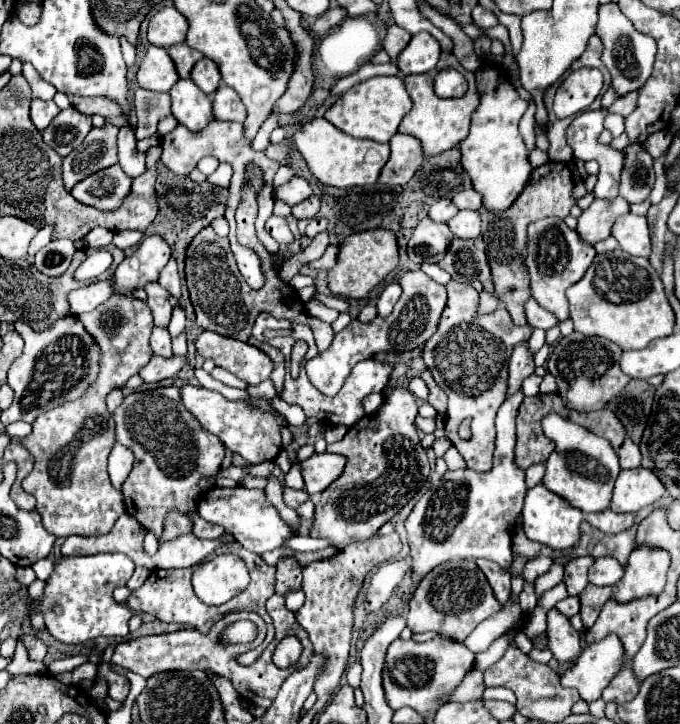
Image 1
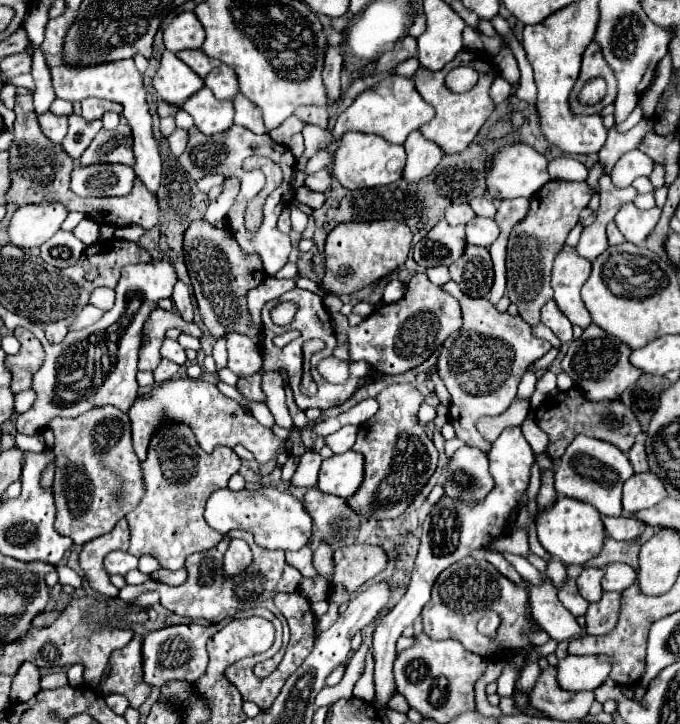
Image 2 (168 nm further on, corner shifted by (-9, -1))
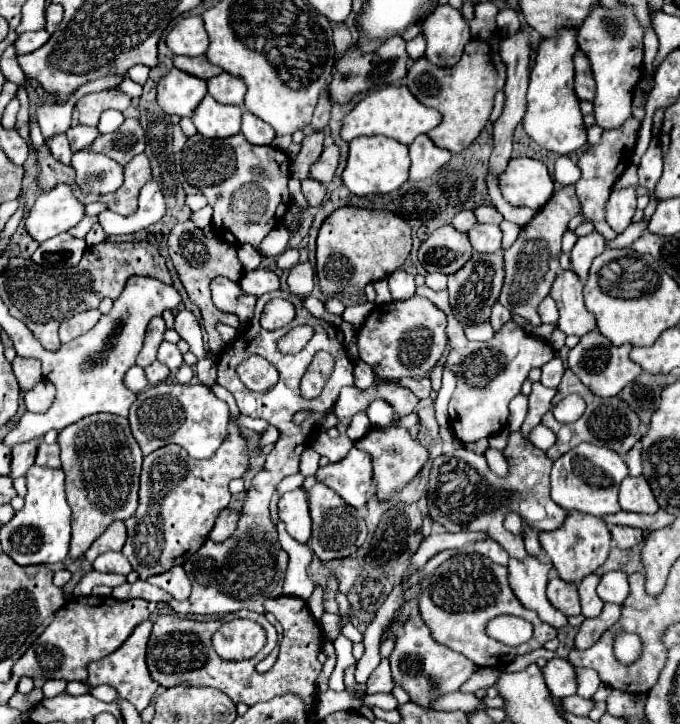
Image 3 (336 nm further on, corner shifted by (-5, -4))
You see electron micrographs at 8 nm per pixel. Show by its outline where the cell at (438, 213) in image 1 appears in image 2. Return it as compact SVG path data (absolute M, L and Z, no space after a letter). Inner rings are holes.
M451 205L445 213L445 219L449 225L465 225L475 217L473 209L469 205Z

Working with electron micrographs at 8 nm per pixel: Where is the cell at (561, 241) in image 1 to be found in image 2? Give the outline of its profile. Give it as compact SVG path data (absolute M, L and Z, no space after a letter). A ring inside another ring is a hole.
M567 245L561 249L559 257L553 263L551 287L555 291L555 303L565 313L565 317L581 329L587 329L591 325L591 315L579 295L589 273L591 263L579 257L577 251Z

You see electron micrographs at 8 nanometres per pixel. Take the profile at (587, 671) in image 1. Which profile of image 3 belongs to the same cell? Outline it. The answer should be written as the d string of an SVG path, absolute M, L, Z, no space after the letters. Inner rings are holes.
M553 658L543 668L545 684L549 692L557 698L565 698L571 694L577 694L577 674L569 660L565 658Z

